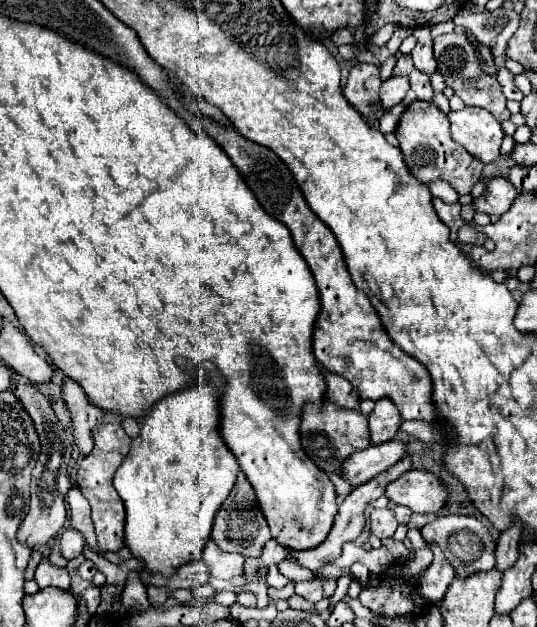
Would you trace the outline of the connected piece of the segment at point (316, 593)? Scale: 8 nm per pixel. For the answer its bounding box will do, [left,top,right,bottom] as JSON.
[296,579,322,603]

